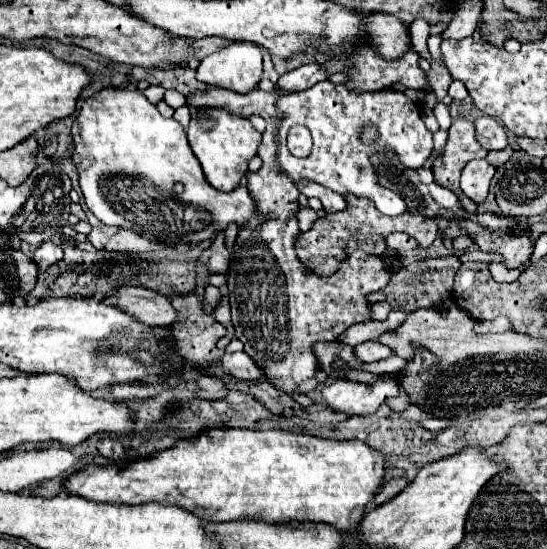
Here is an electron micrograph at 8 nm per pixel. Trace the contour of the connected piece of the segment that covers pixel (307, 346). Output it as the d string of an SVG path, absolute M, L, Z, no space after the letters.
M213 87L209 91L197 91L187 95L187 105L195 109L221 107L241 117L257 113L267 122L258 147L258 156L263 164L259 171L247 173L245 185L251 195L255 195L259 211L271 213L275 215L275 219L269 219L267 223L263 223L263 227L257 227L255 231L243 229L237 235L231 265L227 271L231 321L235 327L235 337L243 341L245 353L251 355L255 363L259 363L259 367L263 367L265 379L269 379L277 389L283 391L311 393L319 385L315 377L317 357L313 345L317 341L335 341L353 323L369 321L371 307L365 297L371 291L383 289L389 281L389 273L383 267L381 257L369 255L361 249L343 259L339 271L335 271L333 275L313 275L297 259L293 241L299 235L299 191L291 183L291 179L275 175L275 163L271 163L271 155L276 155L277 152L279 131L279 124L276 125L275 119L275 95L279 95L279 89L275 89L273 93L255 89L241 95L221 87Z

